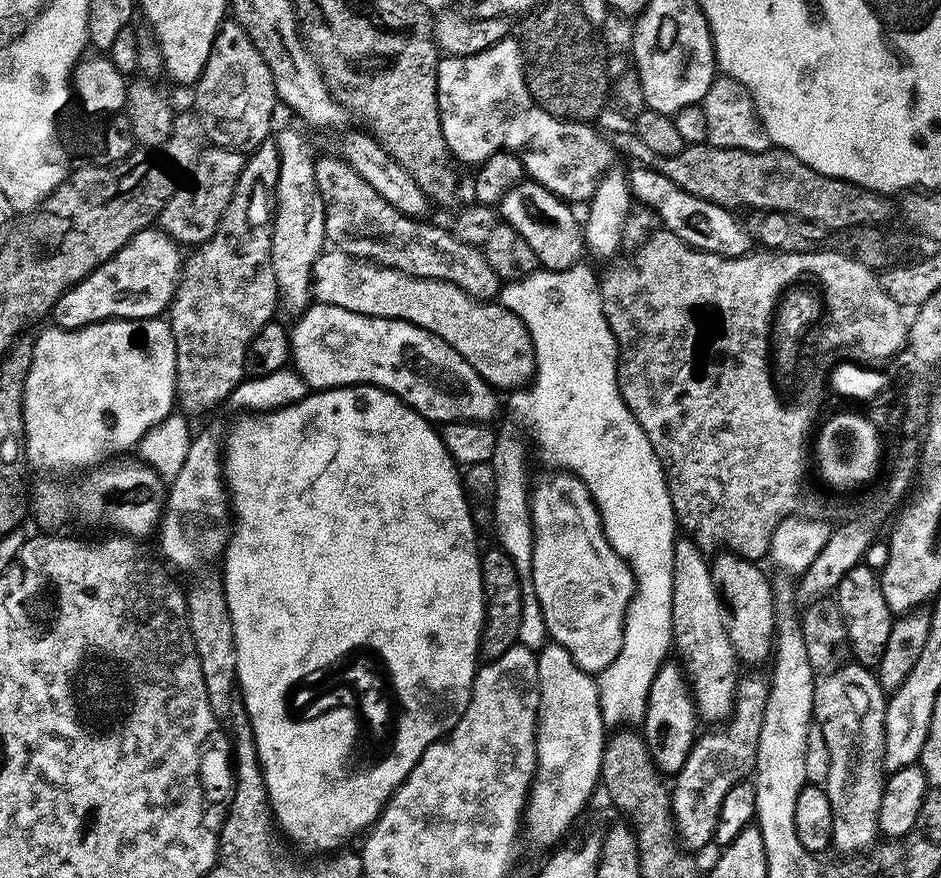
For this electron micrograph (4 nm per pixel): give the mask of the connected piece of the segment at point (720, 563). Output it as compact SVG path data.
M727 550L721 551L715 559L710 564L712 577L719 587L720 598L726 609L728 637L736 651L737 661L760 664L764 660L765 663L773 651L776 634L776 610L772 602L773 581L768 580L759 563L744 560Z

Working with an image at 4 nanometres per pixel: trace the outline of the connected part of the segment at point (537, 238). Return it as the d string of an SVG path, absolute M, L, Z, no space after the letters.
M528 178L516 187L499 202L498 212L503 223L509 224L533 247L539 263L549 272L573 268L581 263L585 255L584 229L581 221L576 221L572 213L573 205L569 201L560 199L546 186Z

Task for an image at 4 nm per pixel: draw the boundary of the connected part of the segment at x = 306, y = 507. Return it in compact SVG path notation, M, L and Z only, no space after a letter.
M353 384L351 388L325 388L313 391L311 394L299 400L296 404L287 404L284 408L277 408L274 412L261 412L259 414L244 414L240 420L228 432L228 441L225 439L222 444L222 471L224 483L230 501L230 512L234 517L234 527L228 537L228 546L224 549L222 565L222 579L224 582L224 597L230 610L230 622L234 630L234 650L236 651L236 683L238 695L246 706L246 714L250 718L250 726L254 730L252 741L256 744L256 753L260 759L260 767L264 770L264 785L268 791L268 804L272 807L273 817L278 825L279 831L285 837L292 833L292 824L298 812L298 800L300 800L300 768L302 758L308 756L308 738L326 734L332 736L332 744L316 744L316 752L326 748L332 748L330 756L334 758L336 766L326 764L328 760L316 760L316 764L308 764L308 780L322 780L322 796L330 796L328 808L324 808L324 820L314 820L314 854L331 854L343 849L347 840L352 840L356 835L367 833L372 823L380 816L380 811L386 806L386 802L396 792L396 787L403 782L414 770L418 758L427 750L435 740L447 734L454 725L466 714L466 706L472 697L472 683L476 677L478 657L480 656L480 635L484 629L484 591L482 590L482 570L480 569L481 553L476 552L476 524L472 521L473 509L464 490L461 469L458 467L452 455L446 450L443 435L438 431L437 425L432 421L422 418L406 402L402 402L394 394L390 394L385 388L376 388L373 384Z

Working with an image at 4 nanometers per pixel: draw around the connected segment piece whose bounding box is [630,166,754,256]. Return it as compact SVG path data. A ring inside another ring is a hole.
M641 166L633 168L633 172L630 172L633 197L641 204L649 204L659 216L661 225L678 238L682 238L682 242L703 252L718 252L726 256L746 256L753 251L754 240L752 244L747 230L736 221L735 211L687 193L653 169Z

